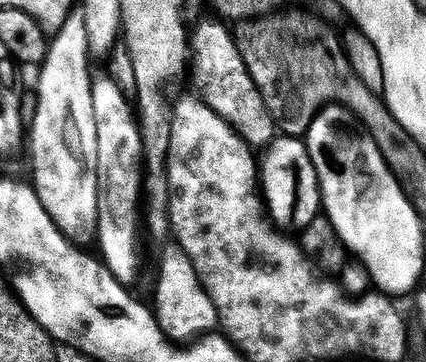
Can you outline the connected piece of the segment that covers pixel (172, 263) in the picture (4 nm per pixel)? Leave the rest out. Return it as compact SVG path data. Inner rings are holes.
M170 245L162 253L161 259L161 276L157 279L155 314L162 334L173 341L193 341L210 334L218 326L217 310L211 297L203 289L185 251L182 247Z

